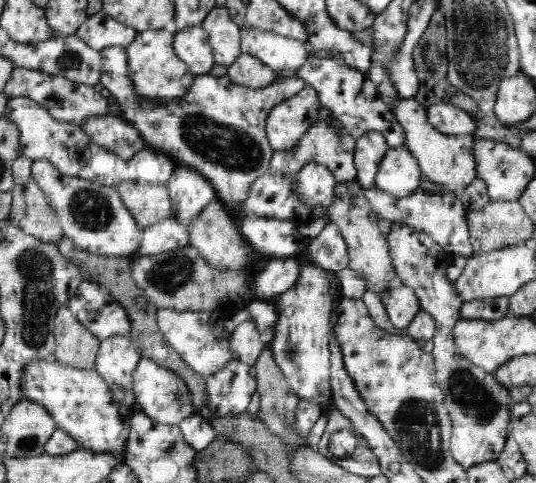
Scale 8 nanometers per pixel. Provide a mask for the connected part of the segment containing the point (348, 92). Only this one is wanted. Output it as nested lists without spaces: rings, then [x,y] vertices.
[[[313,59],[295,70],[295,74],[315,87],[320,104],[333,111],[334,117],[342,124],[345,134],[359,140],[370,132],[377,132],[391,148],[406,146],[406,134],[403,127],[395,120],[390,106],[380,97],[377,87],[368,78],[368,74],[359,69],[331,59]]]

